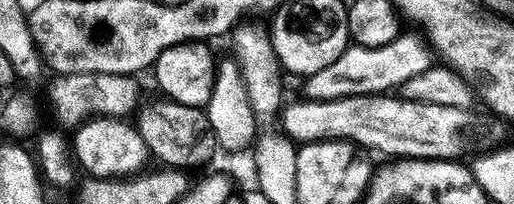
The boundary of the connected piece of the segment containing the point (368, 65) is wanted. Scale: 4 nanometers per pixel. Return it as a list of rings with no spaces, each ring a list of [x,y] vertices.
[[[401,34],[394,38],[394,42],[386,42],[386,46],[377,48],[349,46],[345,52],[338,54],[338,58],[334,58],[334,62],[330,62],[330,66],[322,66],[318,74],[303,81],[303,95],[309,100],[337,100],[347,96],[388,94],[399,89],[406,78],[414,78],[414,74],[422,74],[422,70],[434,64],[429,47],[419,35],[416,36]]]

